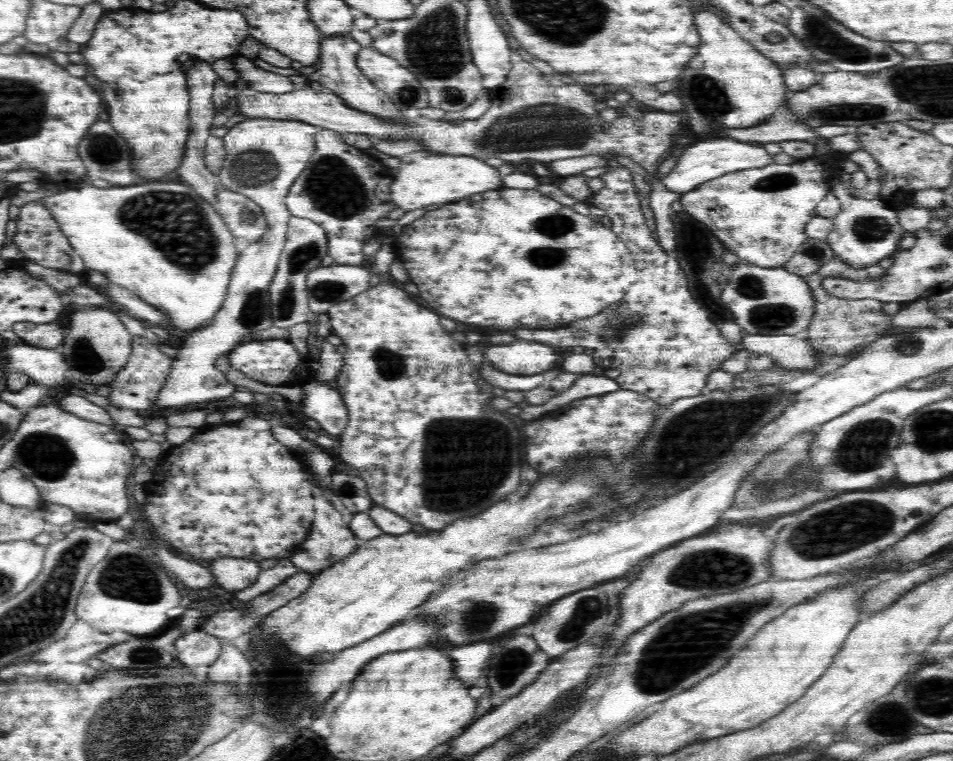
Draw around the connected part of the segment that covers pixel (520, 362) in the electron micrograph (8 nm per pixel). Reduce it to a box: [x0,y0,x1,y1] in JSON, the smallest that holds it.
[484,340,558,372]

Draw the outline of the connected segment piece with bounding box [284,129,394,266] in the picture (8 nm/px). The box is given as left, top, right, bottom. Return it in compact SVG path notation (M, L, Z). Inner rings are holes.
M321 129L315 138L316 152L302 175L292 184L284 200L285 204L291 216L313 220L324 228L328 237L328 255L334 258L334 263L354 266L366 264L368 260L364 260L366 255L362 252L362 248L364 242L368 242L376 234L374 222L384 218L390 210L394 210L392 204L376 202L376 194L374 194L378 181L386 174L384 172L386 167L384 163L366 154L364 150L345 144L342 136L337 132Z

